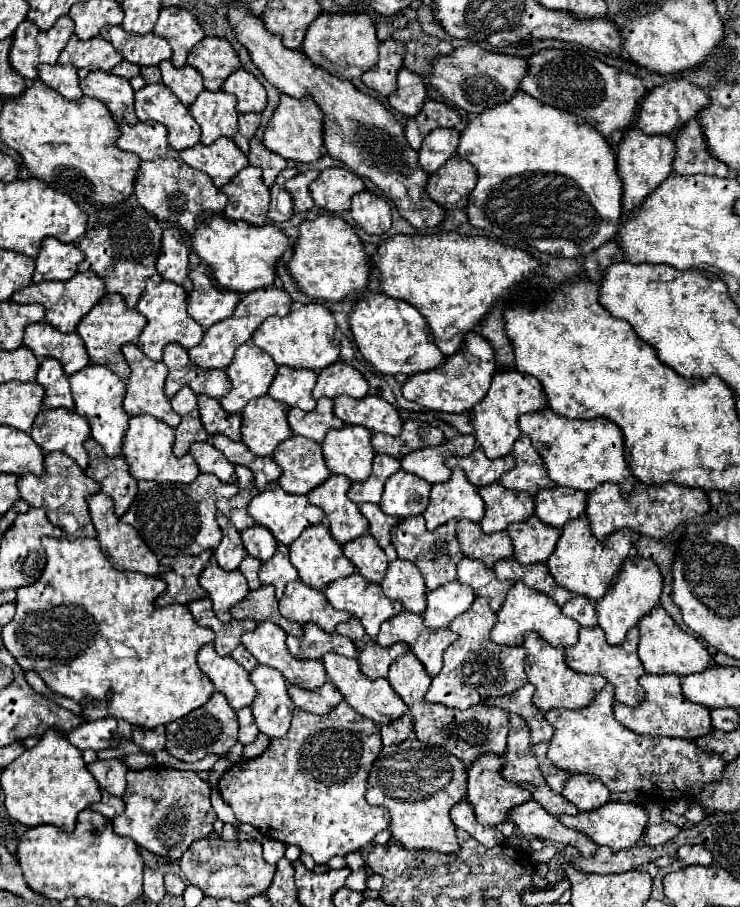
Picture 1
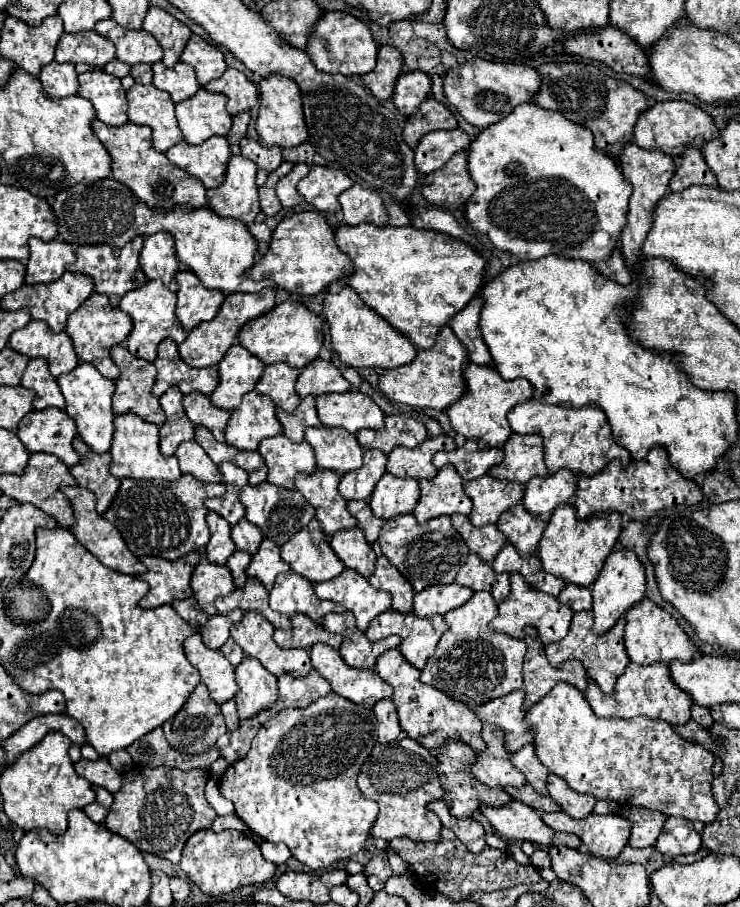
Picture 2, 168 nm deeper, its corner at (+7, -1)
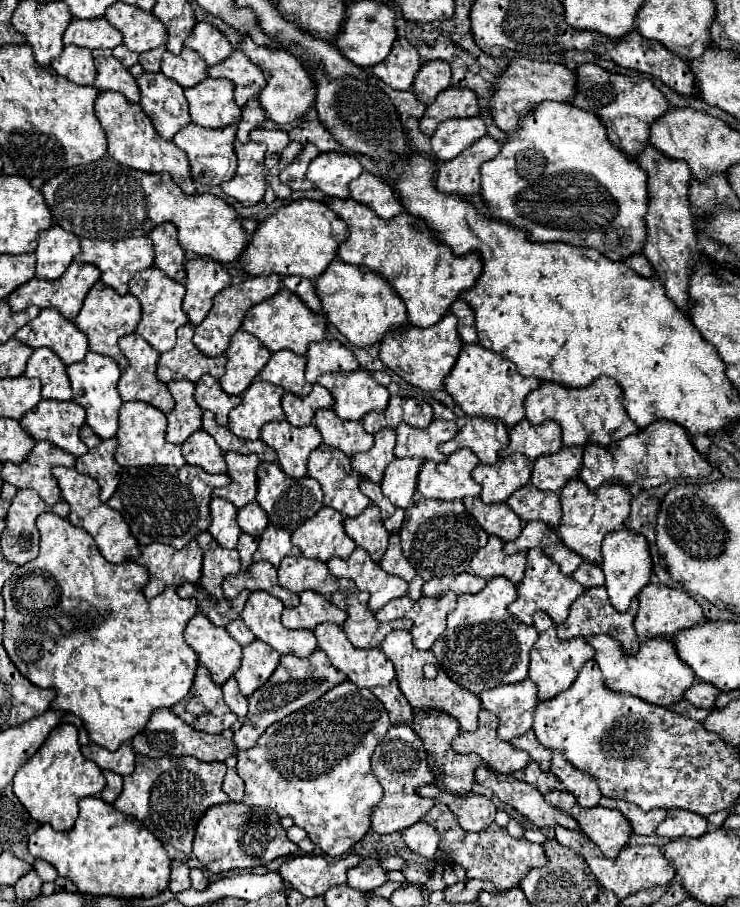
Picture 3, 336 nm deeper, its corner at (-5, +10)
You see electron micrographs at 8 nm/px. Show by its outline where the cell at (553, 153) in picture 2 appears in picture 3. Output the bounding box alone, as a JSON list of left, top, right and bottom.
[481,100,647,260]

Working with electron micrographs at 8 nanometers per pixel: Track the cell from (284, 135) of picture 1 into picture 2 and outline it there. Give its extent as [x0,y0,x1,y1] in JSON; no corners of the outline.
[257,75,307,147]

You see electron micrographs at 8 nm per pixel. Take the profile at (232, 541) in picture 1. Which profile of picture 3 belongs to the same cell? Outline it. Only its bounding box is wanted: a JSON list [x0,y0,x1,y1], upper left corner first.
[209,498,241,548]

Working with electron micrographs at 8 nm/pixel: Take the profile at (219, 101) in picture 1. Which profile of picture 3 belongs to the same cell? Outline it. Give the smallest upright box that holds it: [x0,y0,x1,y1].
[185,78,241,128]

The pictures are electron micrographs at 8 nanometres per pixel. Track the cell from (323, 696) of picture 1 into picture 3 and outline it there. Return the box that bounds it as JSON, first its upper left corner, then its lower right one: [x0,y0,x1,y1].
[233,650,347,750]

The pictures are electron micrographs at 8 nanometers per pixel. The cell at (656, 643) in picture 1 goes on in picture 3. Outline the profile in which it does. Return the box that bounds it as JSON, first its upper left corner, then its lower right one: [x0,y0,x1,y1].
[633,582,705,642]

